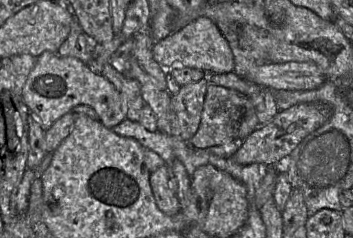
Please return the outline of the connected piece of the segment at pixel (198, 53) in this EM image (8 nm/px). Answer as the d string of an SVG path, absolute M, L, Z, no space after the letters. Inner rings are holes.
M199 17L163 40L155 42L153 55L154 60L165 70L174 66L185 66L207 74L223 74L234 69L234 57L227 41L207 17Z

